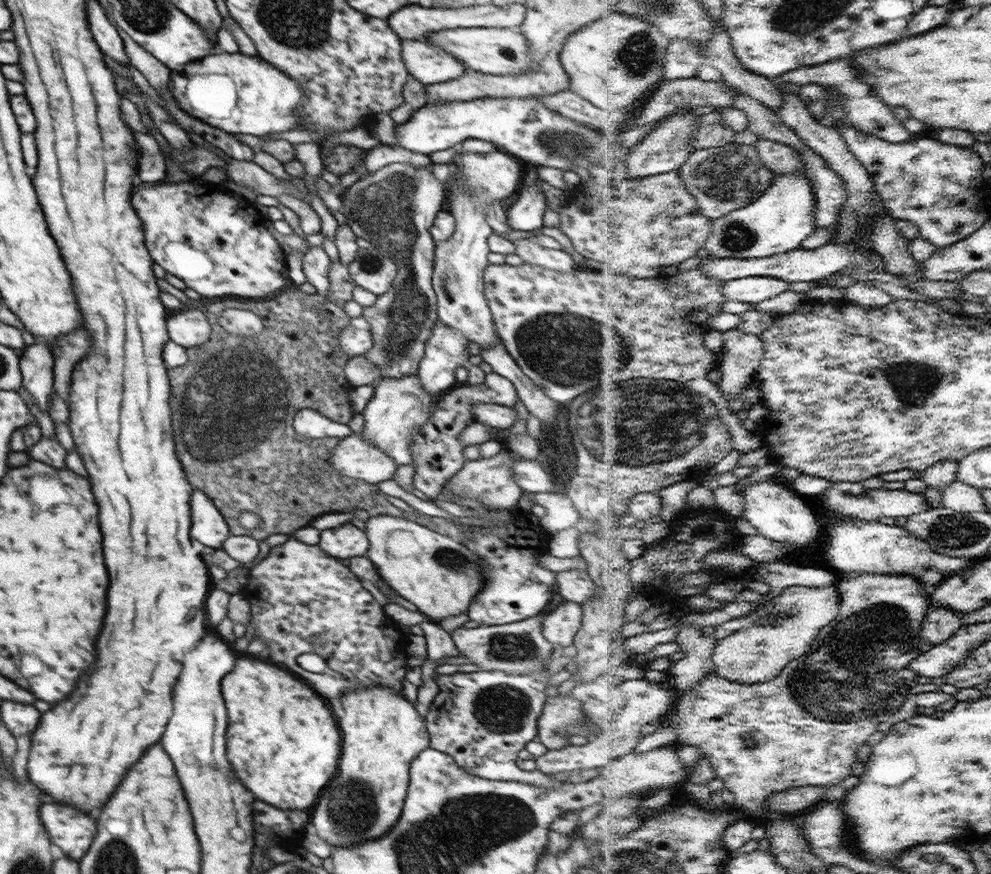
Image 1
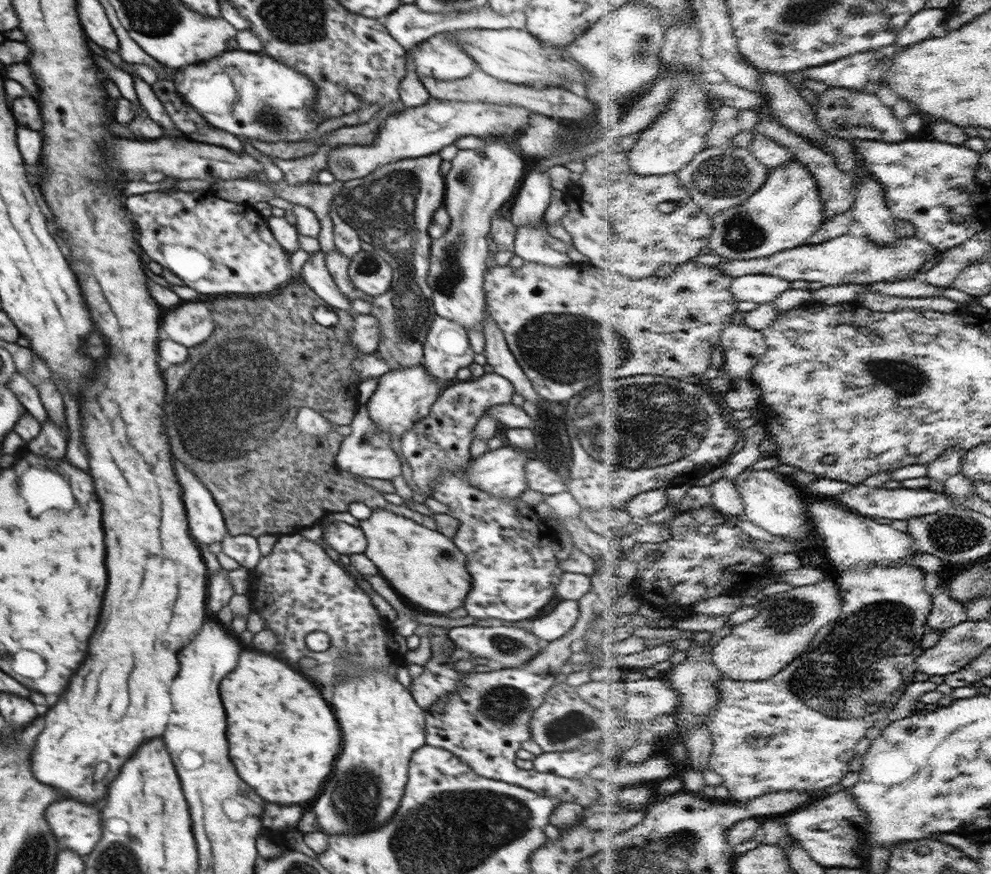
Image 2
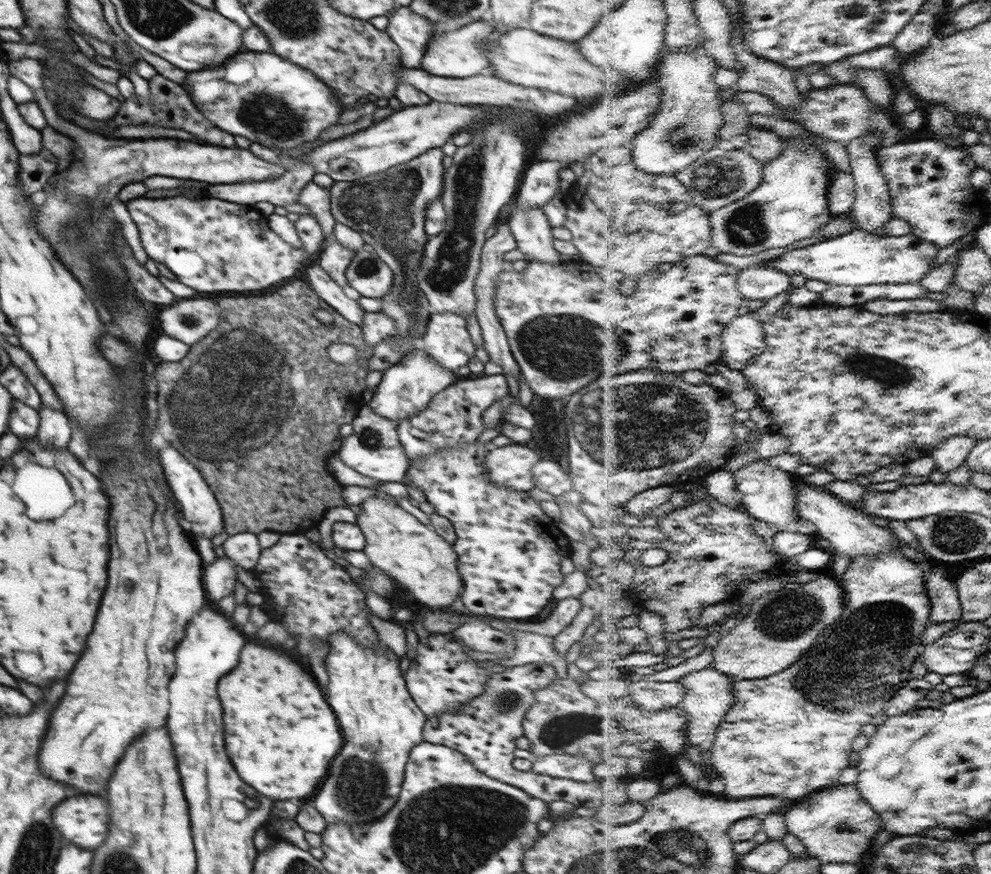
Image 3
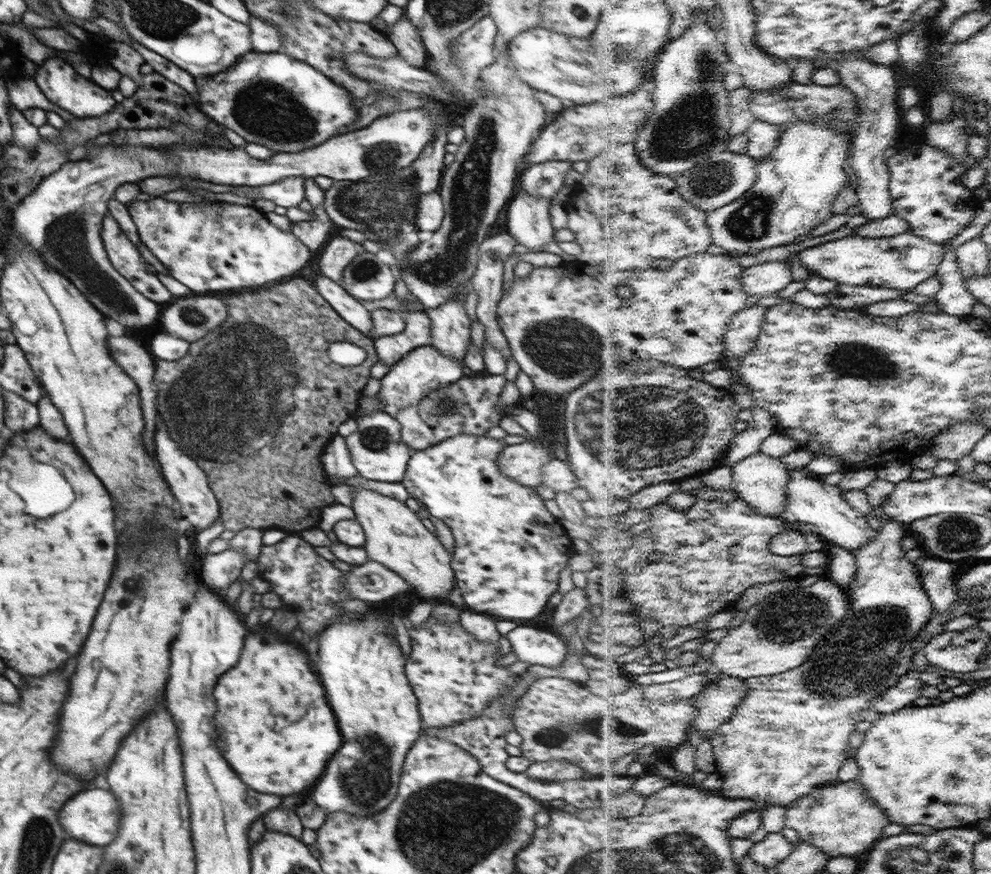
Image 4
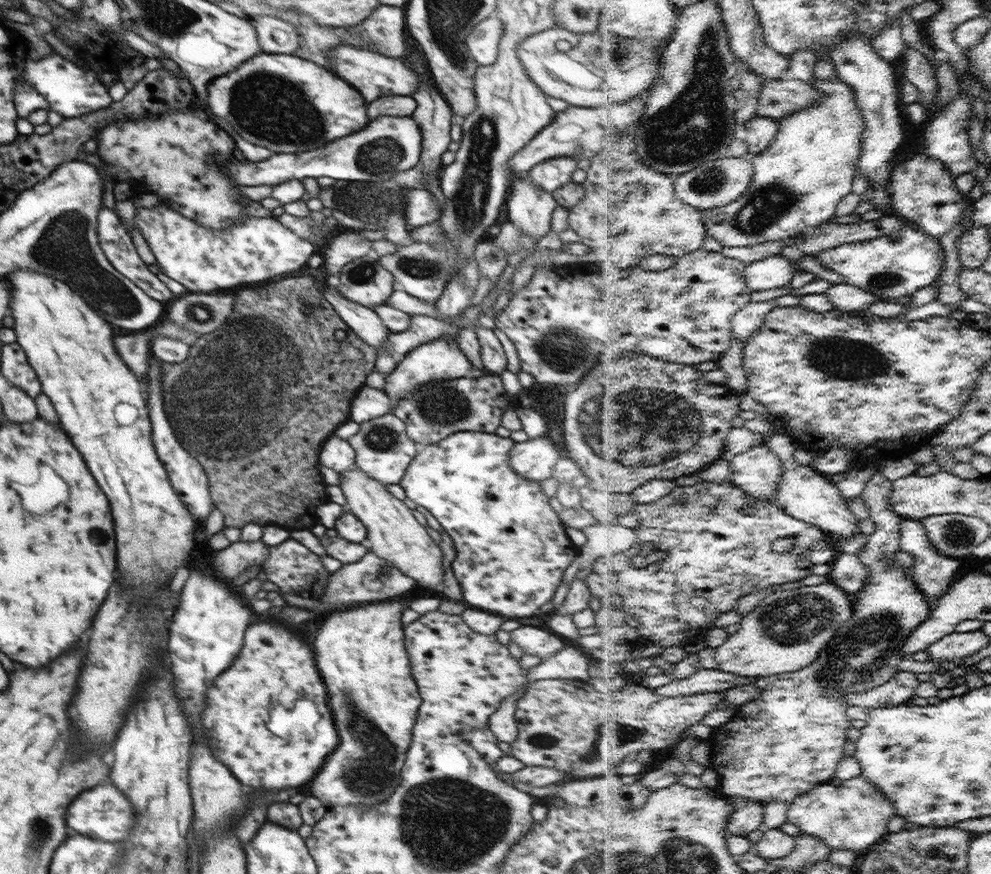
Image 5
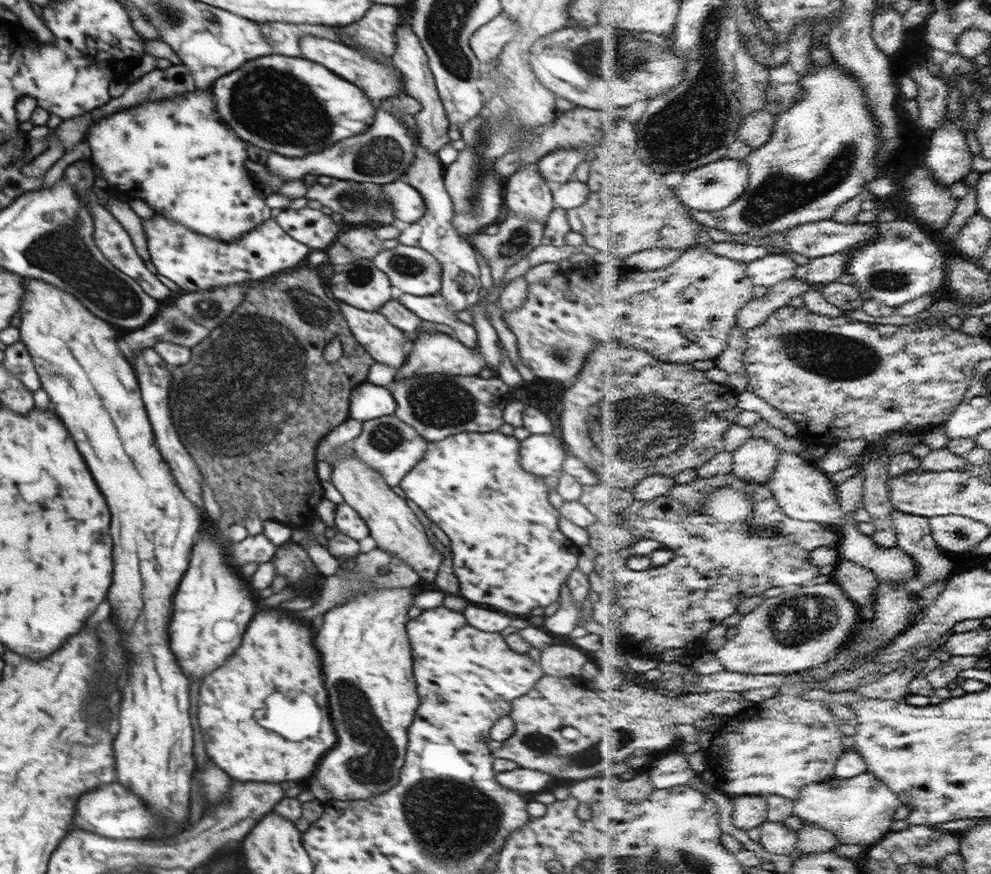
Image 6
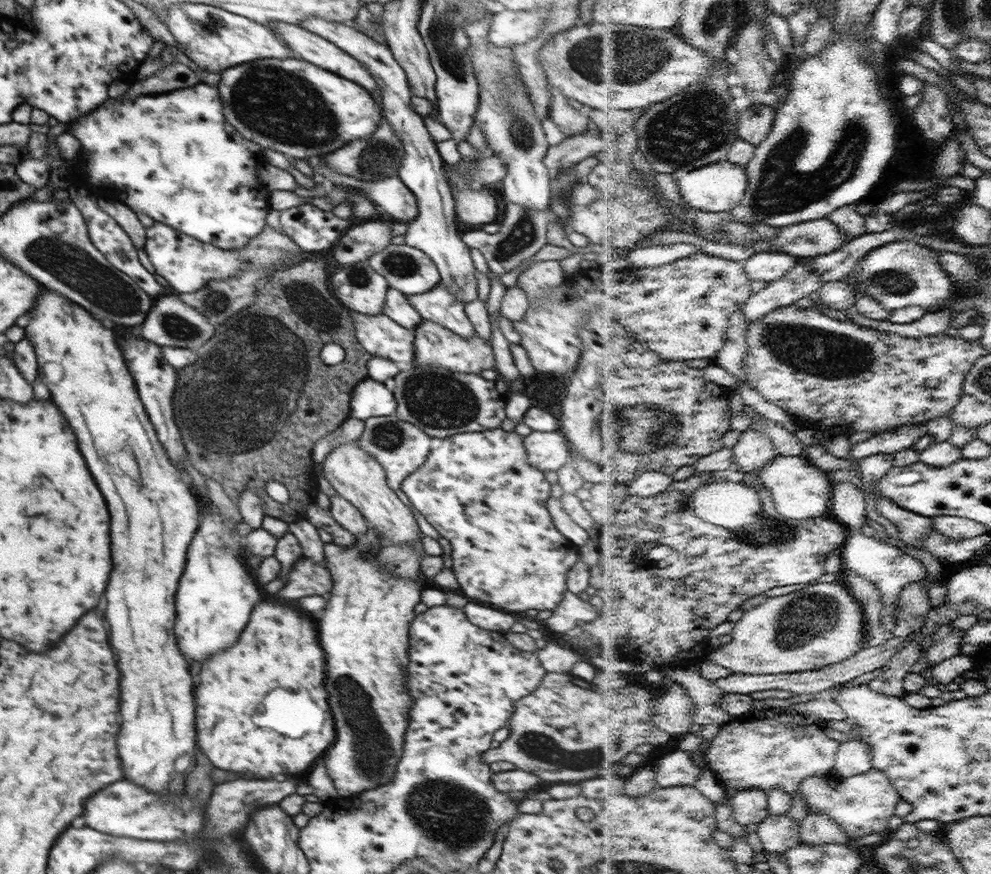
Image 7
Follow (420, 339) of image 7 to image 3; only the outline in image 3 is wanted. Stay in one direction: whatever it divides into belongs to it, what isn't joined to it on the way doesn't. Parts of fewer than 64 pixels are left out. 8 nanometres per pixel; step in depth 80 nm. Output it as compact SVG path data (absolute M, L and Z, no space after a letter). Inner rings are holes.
M421 346L411 354L383 371L381 381L367 403L378 417L386 418L396 425L404 419L424 410L433 396L459 379L458 373L442 368Z

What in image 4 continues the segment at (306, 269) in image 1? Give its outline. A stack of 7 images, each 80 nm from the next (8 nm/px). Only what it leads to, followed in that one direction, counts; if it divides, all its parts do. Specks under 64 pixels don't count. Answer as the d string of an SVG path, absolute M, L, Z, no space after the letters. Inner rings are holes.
M323 273L315 276L315 287L322 298L326 299L328 304L356 330L362 334L368 335L372 340L371 330L373 320L371 312L364 308L364 305L357 298L347 293L336 281L328 278Z

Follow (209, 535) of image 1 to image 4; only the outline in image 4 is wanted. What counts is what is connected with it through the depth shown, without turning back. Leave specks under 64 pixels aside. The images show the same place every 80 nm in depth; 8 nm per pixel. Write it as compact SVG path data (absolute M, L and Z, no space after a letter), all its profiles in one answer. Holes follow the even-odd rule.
M156 424L156 454L155 456L159 460L162 472L168 486L170 486L170 492L176 496L178 504L180 504L182 510L180 514L190 522L198 533L206 528L210 528L216 520L219 520L219 502L213 491L209 488L209 481L207 474L198 466L194 459L186 455L182 448L178 447L178 444L174 440L170 439L170 434L166 431L166 424L162 427L158 427Z

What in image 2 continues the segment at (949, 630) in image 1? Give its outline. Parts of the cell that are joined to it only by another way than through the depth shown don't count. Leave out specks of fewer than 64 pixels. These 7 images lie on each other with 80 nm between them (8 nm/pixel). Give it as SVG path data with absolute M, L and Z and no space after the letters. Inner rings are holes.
M941 580L934 595L933 613L929 618L929 628L934 628L941 633L962 624L968 620L967 605L953 595L950 584Z

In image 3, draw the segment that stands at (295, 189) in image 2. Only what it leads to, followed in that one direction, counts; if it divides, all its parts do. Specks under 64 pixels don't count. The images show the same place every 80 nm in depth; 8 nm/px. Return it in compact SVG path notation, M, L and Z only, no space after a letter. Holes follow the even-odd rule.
M310 181L299 192L297 202L307 206L313 212L313 218L322 227L324 244L333 240L333 228L337 222L332 218L330 189Z

